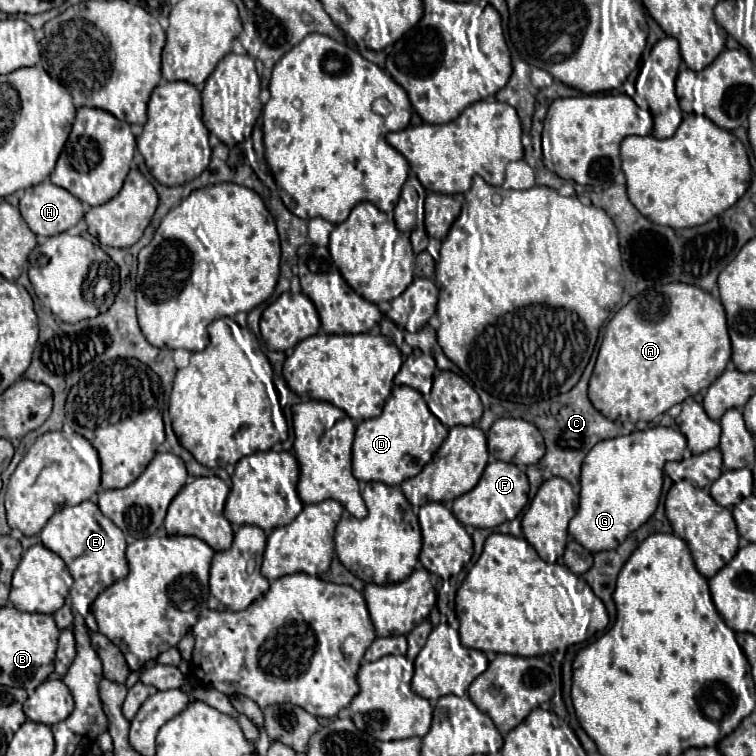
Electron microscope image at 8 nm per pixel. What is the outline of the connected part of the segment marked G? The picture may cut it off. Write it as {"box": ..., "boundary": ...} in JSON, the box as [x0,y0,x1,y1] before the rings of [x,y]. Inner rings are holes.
{"box":[570,427,686,553],"boundary":[[[650,427],[646,431],[634,431],[630,435],[598,443],[582,465],[582,495],[578,513],[570,521],[570,535],[592,553],[616,549],[618,543],[622,543],[630,533],[634,533],[654,515],[662,491],[664,465],[672,459],[683,459],[686,446],[686,437],[672,427]],[[628,483],[632,485],[628,487]]]}

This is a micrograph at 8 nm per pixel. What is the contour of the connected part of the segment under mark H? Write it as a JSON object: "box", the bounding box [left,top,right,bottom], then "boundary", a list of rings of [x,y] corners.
{"box":[20,179,84,237],"boundary":[[[50,179],[24,191],[20,197],[20,213],[28,227],[42,237],[64,233],[84,217],[80,199],[52,185]]]}

